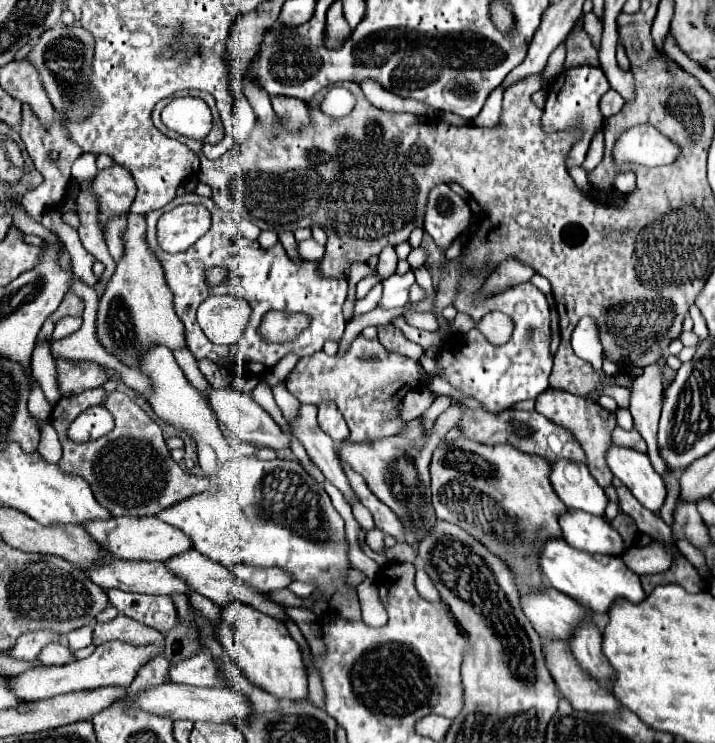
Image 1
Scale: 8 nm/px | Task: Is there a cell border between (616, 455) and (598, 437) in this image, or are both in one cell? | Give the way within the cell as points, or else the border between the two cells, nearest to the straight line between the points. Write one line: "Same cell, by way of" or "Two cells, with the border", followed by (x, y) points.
Two cells, with the border (612, 442), (612, 445), (609, 445), (609, 448), (605, 453), (605, 461), (607, 462), (610, 472), (613, 473), (614, 478)

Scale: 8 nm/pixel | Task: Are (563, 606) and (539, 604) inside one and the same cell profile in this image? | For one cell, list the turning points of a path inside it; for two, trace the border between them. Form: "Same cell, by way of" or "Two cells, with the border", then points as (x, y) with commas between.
Same cell, by way of (551, 607)

